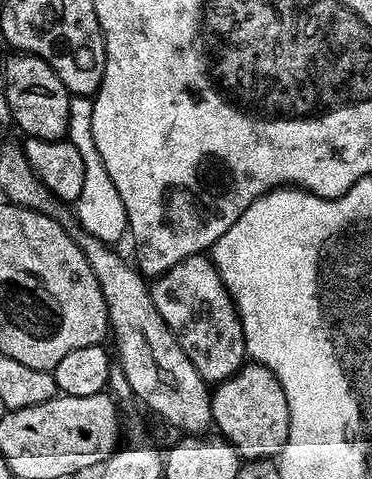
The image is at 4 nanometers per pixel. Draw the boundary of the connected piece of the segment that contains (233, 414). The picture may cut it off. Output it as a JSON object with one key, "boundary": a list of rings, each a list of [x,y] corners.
{"boundary":[[[254,363],[244,364],[227,381],[218,382],[211,389],[211,419],[218,436],[228,441],[243,461],[278,458],[287,442],[291,422],[289,403],[277,375],[269,367]]]}

